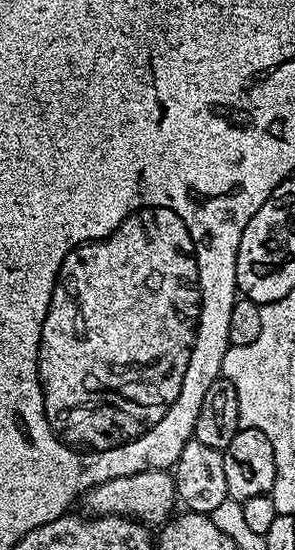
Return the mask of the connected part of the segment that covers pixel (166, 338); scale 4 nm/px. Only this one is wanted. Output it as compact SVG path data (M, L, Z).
M139 203L139 207L131 207L111 231L71 243L71 247L63 251L59 267L55 267L51 295L47 295L43 323L39 323L39 343L35 343L35 387L39 387L39 407L43 407L47 435L55 439L55 447L63 447L63 451L71 451L79 463L87 463L87 455L107 455L107 451L119 451L119 447L131 447L131 443L147 439L147 435L175 411L175 403L183 399L183 383L187 383L187 371L191 371L191 359L195 359L195 347L199 347L199 331L203 331L203 267L199 267L199 243L195 243L195 235L191 235L191 223L179 215L179 207L171 207L171 203Z

